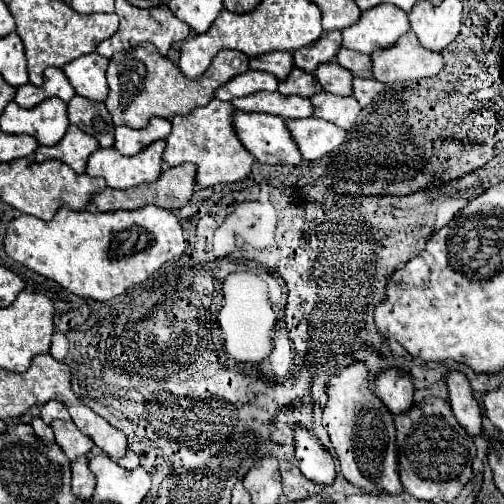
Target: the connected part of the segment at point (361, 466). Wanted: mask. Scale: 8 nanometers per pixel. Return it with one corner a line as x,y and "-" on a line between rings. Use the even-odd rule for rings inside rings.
352,363
328,383
328,403
324,407
324,427
342,465
344,477
364,493
398,495
404,491
398,479
396,427
390,411
370,391
364,363

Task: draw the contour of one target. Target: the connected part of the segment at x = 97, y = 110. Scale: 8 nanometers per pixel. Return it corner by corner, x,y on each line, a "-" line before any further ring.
74,95
68,103
68,117
70,123
80,127
84,133
96,137
100,147
114,145
114,123
104,103
96,103
86,97

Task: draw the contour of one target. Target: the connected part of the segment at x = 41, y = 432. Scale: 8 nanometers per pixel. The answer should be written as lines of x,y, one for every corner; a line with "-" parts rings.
34,417
32,427
34,427
36,435
38,435
42,441
46,441
46,443
54,443
54,433
50,431
50,427
48,427
40,417

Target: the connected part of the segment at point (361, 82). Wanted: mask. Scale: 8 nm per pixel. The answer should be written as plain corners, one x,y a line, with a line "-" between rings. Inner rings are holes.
354,77
354,97
358,99
358,103
362,107
370,105
372,99
384,91
384,83
376,81
376,79
362,79
362,77

